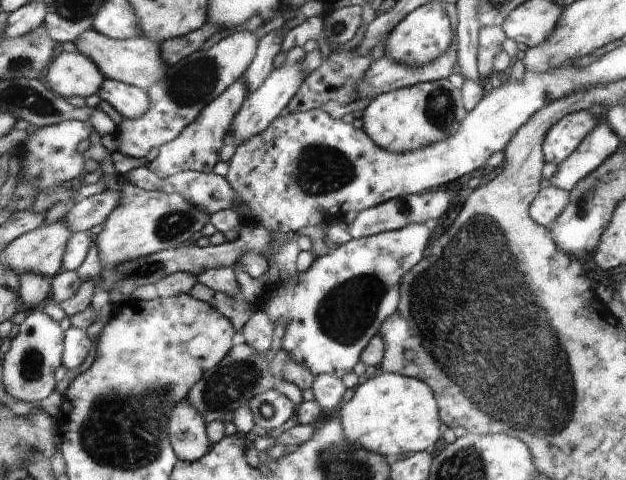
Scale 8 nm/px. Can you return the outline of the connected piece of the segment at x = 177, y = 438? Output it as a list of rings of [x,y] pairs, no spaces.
[[[187,400],[173,410],[168,426],[170,443],[179,461],[195,462],[203,458],[211,448],[206,436],[207,422]]]

